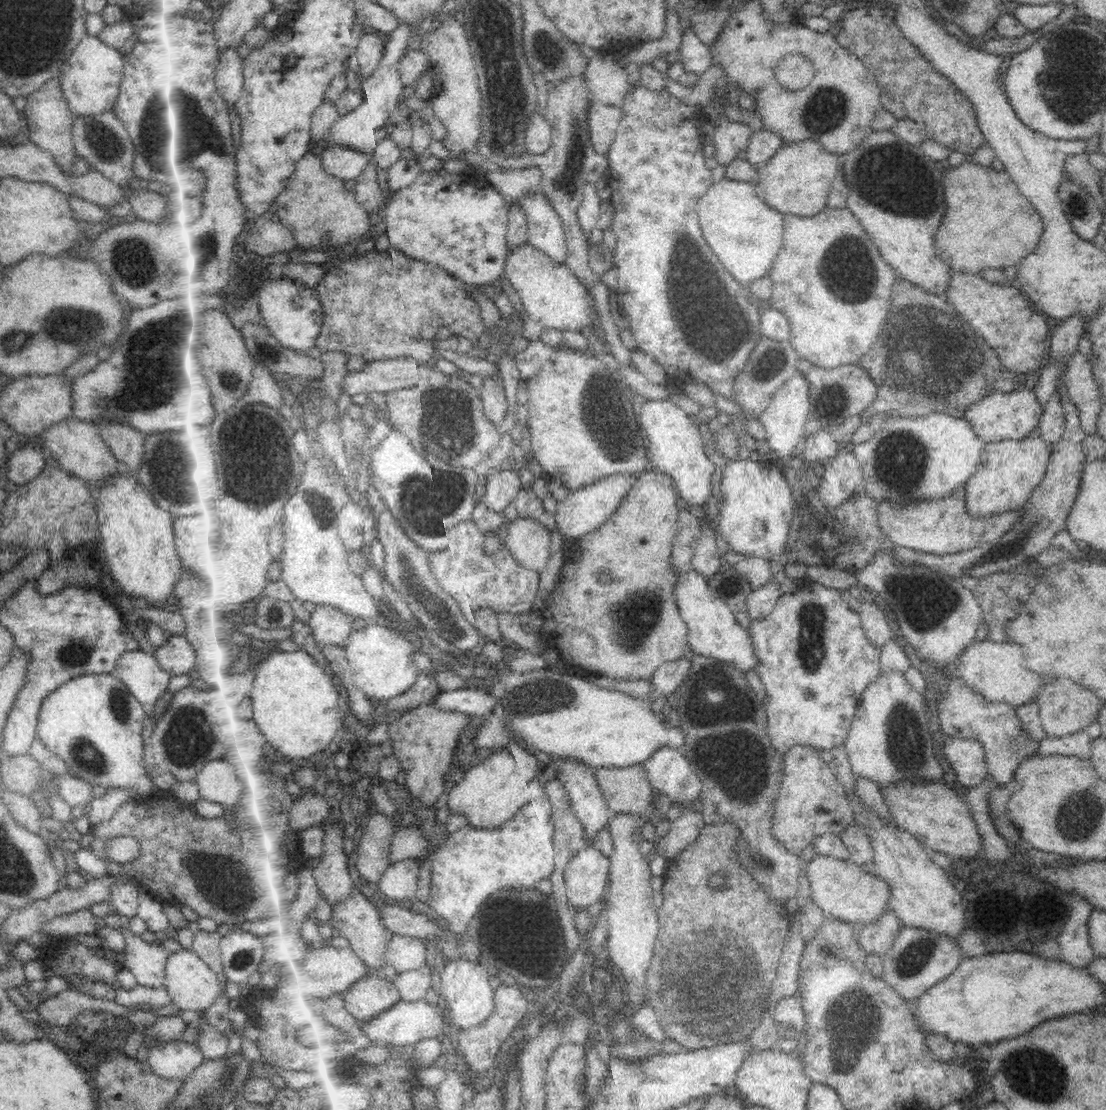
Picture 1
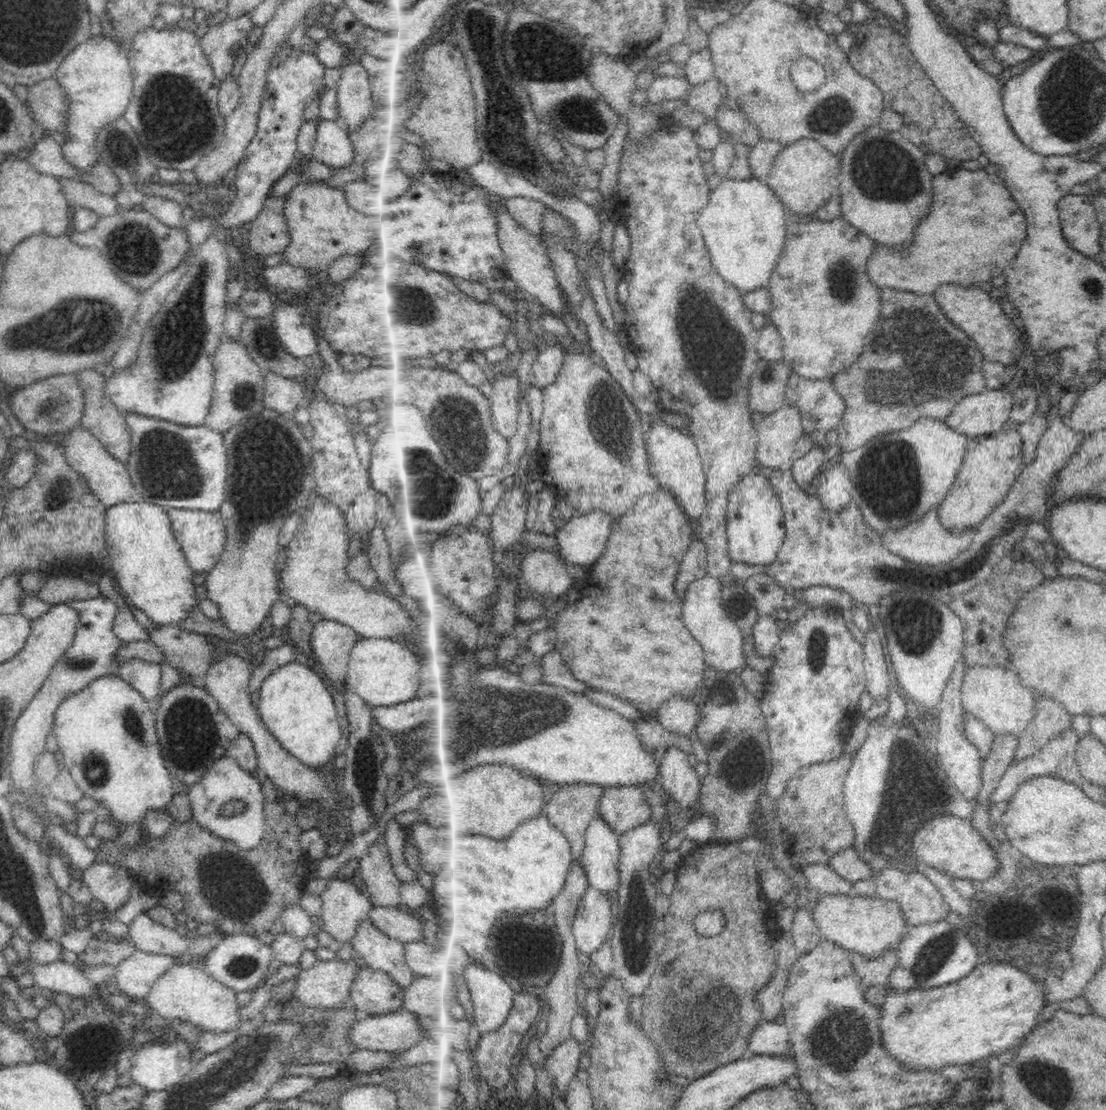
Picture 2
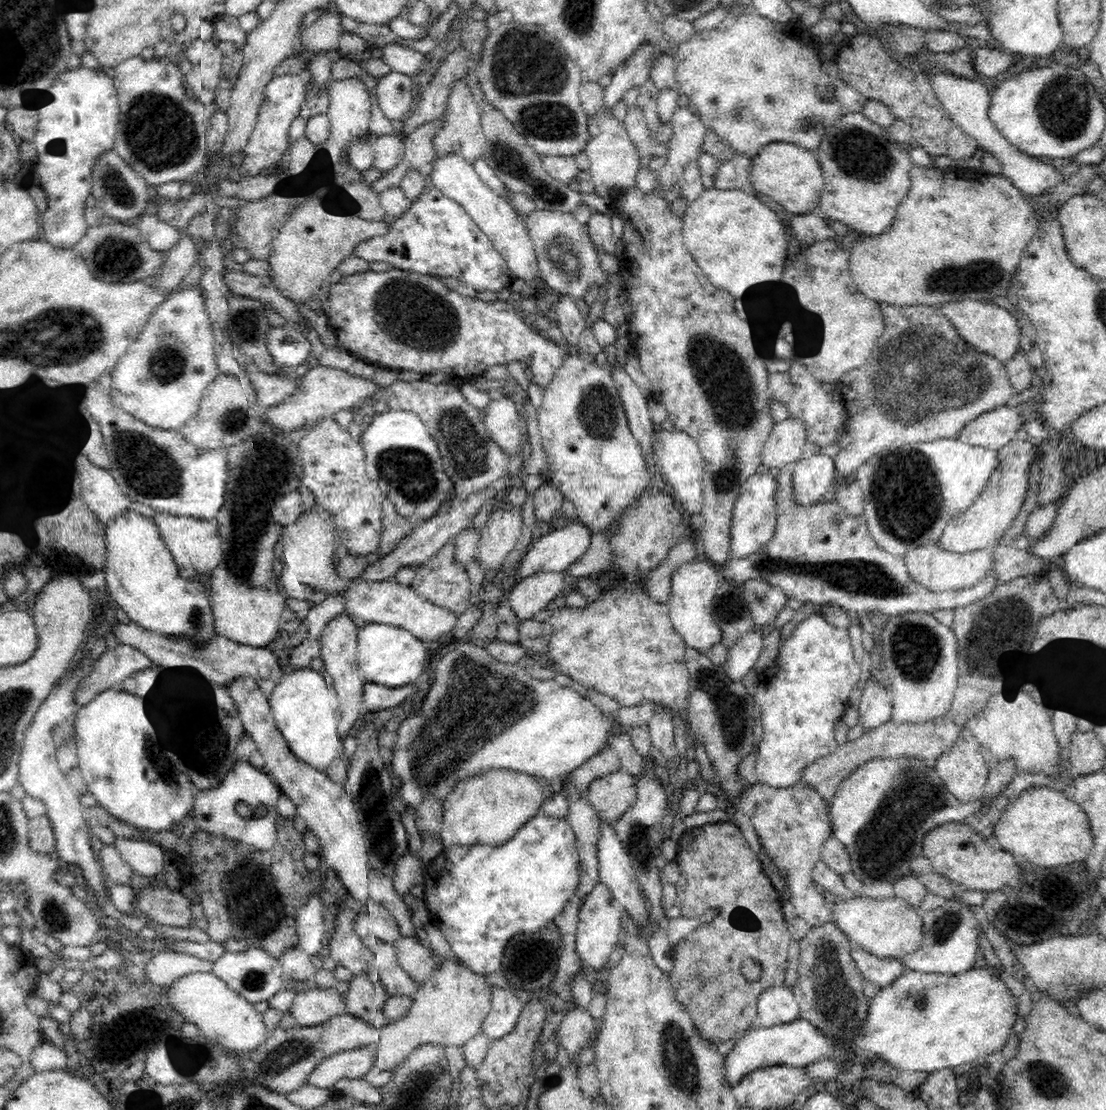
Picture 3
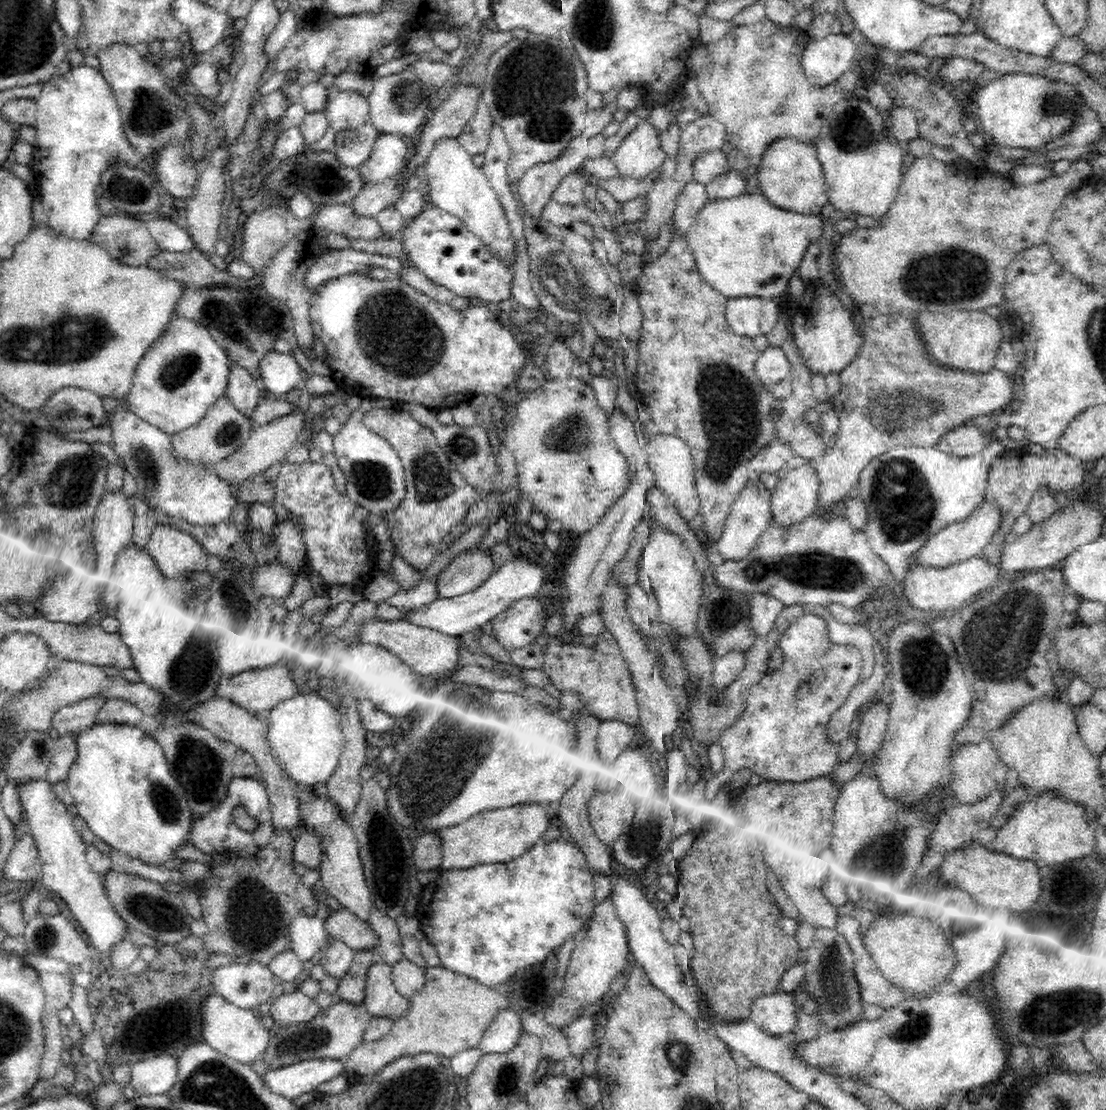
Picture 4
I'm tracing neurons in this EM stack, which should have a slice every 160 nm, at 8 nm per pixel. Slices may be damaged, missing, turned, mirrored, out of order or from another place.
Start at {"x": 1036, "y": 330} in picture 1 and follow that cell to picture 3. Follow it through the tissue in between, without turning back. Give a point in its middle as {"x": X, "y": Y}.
{"x": 994, "y": 331}

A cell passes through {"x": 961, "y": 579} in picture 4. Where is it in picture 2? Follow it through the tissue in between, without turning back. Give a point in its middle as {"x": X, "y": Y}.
{"x": 926, "y": 542}

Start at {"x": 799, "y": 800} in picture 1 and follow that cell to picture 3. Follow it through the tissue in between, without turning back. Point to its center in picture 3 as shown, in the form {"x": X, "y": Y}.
{"x": 995, "y": 638}

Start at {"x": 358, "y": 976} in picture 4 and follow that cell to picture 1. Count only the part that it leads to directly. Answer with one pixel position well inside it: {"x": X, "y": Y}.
{"x": 367, "y": 997}

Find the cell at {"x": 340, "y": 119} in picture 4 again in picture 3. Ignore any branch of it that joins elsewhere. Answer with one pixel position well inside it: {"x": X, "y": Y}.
{"x": 350, "y": 106}

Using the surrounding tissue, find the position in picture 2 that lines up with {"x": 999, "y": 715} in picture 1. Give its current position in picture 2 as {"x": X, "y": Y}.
{"x": 985, "y": 725}

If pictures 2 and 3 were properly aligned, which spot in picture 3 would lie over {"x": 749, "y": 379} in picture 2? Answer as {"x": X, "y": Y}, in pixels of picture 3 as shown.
{"x": 754, "y": 375}

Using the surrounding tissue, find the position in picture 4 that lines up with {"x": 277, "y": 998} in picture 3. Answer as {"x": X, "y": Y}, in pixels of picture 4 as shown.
{"x": 267, "y": 994}

